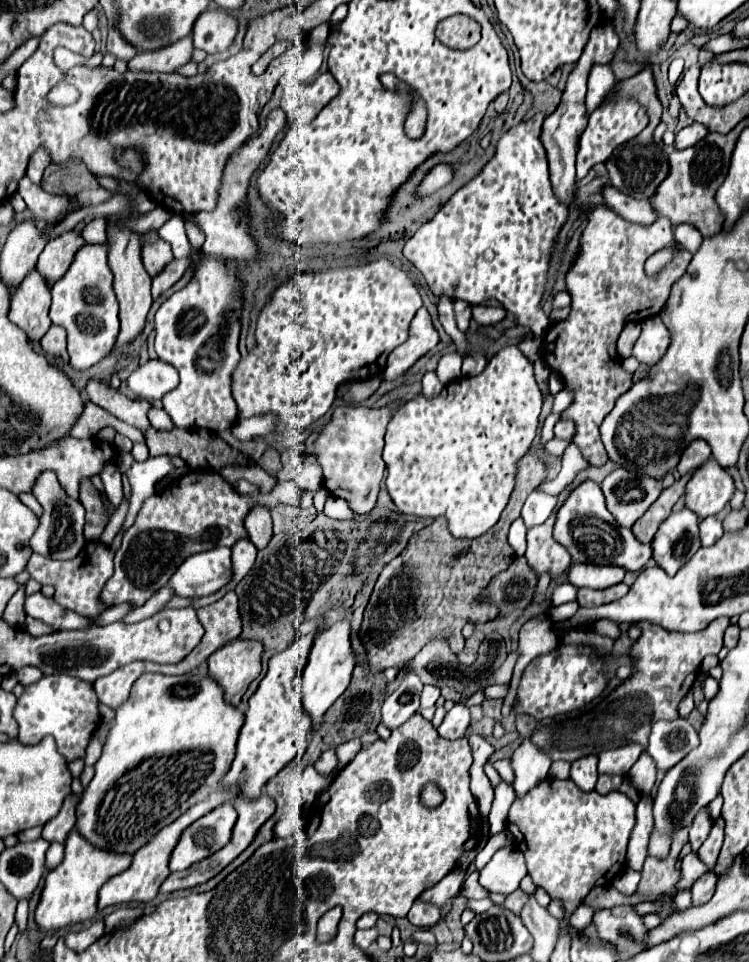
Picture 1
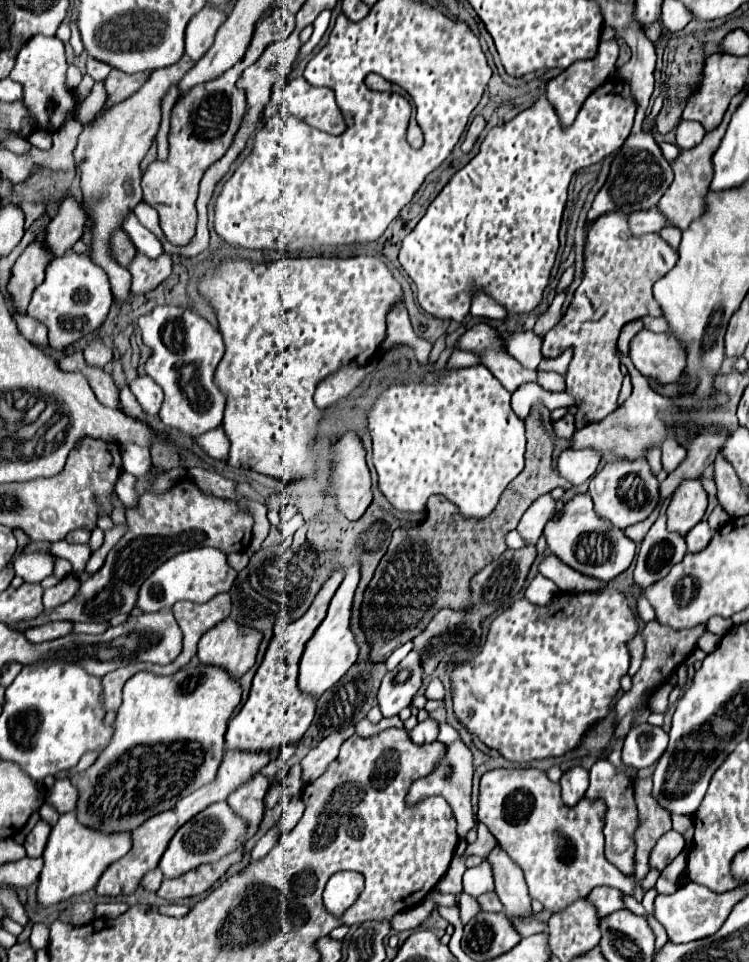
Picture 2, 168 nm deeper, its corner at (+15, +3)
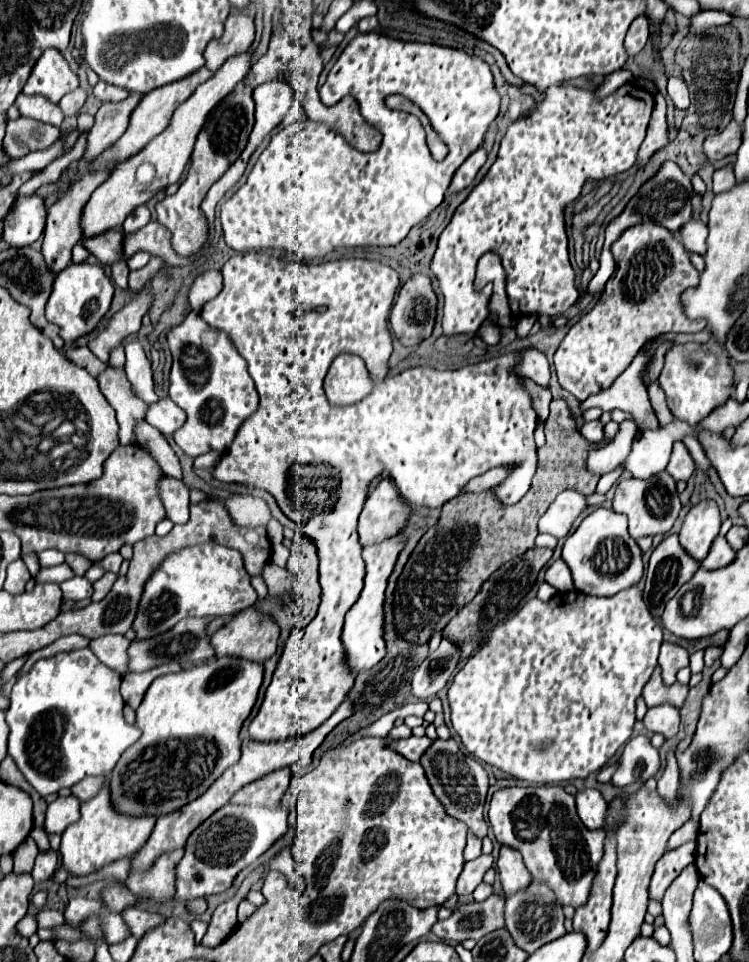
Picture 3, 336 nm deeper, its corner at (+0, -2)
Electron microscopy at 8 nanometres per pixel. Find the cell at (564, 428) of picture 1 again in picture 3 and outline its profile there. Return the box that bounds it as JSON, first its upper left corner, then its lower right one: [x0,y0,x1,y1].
[580,421,604,445]

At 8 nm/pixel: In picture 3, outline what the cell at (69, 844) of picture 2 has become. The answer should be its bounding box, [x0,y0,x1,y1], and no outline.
[60,781,156,877]

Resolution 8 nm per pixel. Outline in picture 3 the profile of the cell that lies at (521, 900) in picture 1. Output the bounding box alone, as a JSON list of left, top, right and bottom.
[432,895,504,943]

